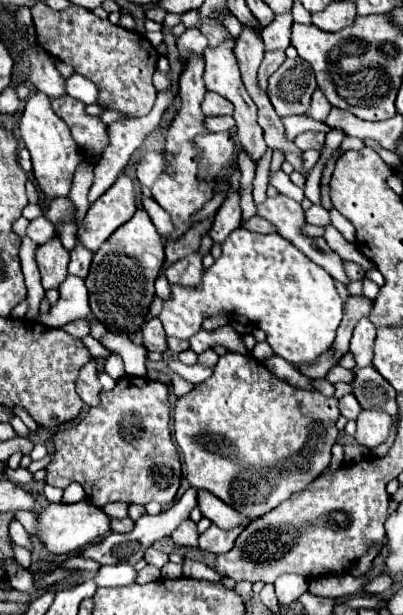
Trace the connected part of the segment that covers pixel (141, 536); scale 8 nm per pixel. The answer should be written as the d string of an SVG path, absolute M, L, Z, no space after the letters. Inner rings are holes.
M190 487L170 509L162 511L162 513L156 515L156 517L152 517L152 515L142 515L142 517L136 521L136 525L134 525L134 529L132 529L130 533L110 533L110 535L104 537L100 543L88 545L82 555L84 555L84 557L90 557L90 559L94 559L94 561L98 561L100 565L116 565L116 563L122 563L122 561L126 561L126 563L130 563L130 565L136 565L136 563L144 557L144 551L146 551L154 541L158 541L158 539L170 535L170 533L182 523L182 519L186 519L186 517L190 515L190 511L192 511L194 507L196 507L196 489Z

